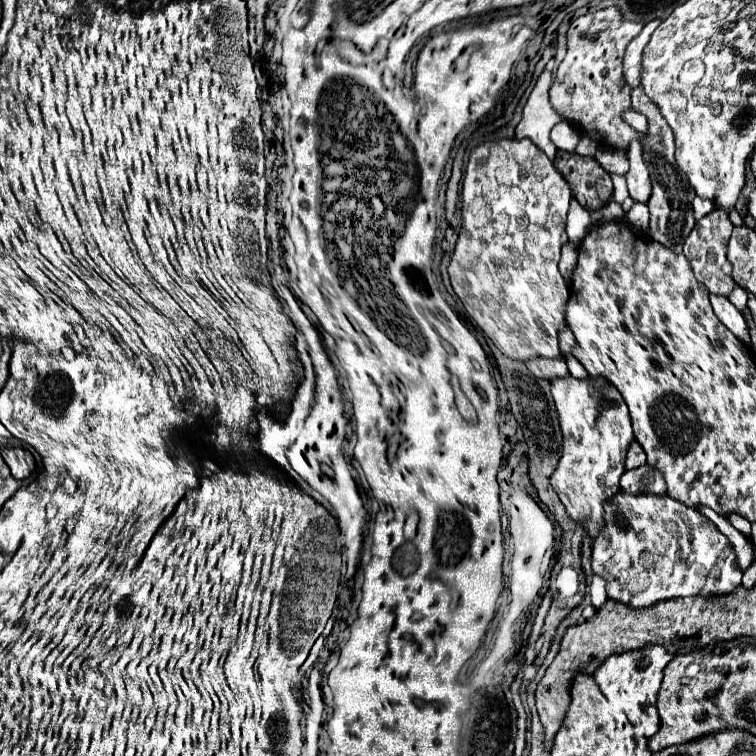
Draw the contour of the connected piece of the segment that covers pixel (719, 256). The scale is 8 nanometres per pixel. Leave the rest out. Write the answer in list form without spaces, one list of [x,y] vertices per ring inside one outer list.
[[[715,208],[711,214],[707,214],[705,218],[701,218],[695,224],[695,228],[691,230],[691,234],[689,234],[689,238],[685,240],[685,246],[683,246],[683,254],[691,262],[695,278],[701,284],[705,284],[711,294],[727,296],[735,286],[735,282],[731,280],[731,264],[725,256],[727,254],[727,240],[731,236],[731,230],[733,230],[733,224],[729,222],[727,212]]]

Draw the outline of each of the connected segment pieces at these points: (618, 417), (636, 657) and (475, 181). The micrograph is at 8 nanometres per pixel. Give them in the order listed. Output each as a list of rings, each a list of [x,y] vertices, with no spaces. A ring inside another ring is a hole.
[[[573,376],[553,378],[551,394],[563,430],[563,456],[551,476],[551,486],[565,504],[569,516],[585,524],[589,536],[595,538],[603,528],[603,504],[621,490],[619,476],[625,472],[623,458],[633,442],[629,410],[623,396],[603,380],[599,380],[599,400],[595,400],[595,394],[591,396],[587,380],[577,380]]]
[[[651,644],[641,650],[613,654],[595,672],[595,682],[601,688],[601,692],[605,694],[607,702],[613,708],[621,710],[623,714],[627,714],[637,736],[651,738],[659,730],[661,720],[659,720],[659,712],[655,708],[655,702],[657,702],[657,692],[659,692],[659,686],[663,680],[663,668],[671,660],[673,660],[673,654],[669,654],[663,646]]]
[[[495,140],[481,144],[471,152],[461,198],[463,228],[447,270],[451,286],[467,314],[509,358],[523,362],[537,356],[559,358],[557,334],[567,326],[565,306],[569,288],[557,264],[561,246],[567,242],[565,218],[571,202],[569,184],[531,140]]]

